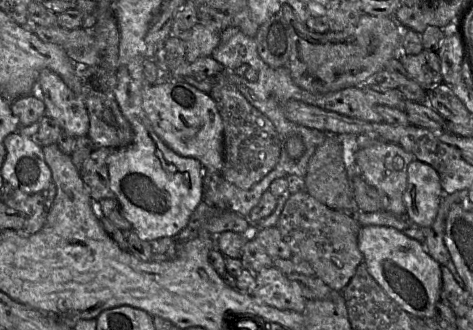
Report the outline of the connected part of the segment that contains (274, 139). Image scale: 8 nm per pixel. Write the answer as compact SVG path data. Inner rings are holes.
M225 71L213 77L210 96L216 103L223 122L223 168L221 174L231 184L248 190L277 165L282 140L273 123L252 106L228 80Z

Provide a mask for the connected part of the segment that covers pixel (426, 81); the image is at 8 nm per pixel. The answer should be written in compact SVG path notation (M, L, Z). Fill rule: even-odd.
M424 49L417 55L400 53L399 59L410 77L425 91L443 83L440 59L437 53Z

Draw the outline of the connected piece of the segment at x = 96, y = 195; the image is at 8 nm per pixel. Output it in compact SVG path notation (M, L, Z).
M94 149L83 165L80 175L93 201L115 198L108 173L108 157L113 149Z

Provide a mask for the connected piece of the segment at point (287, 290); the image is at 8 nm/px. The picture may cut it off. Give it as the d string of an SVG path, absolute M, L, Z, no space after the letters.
M271 266L256 273L255 279L254 298L279 310L304 313L307 300L282 271Z

